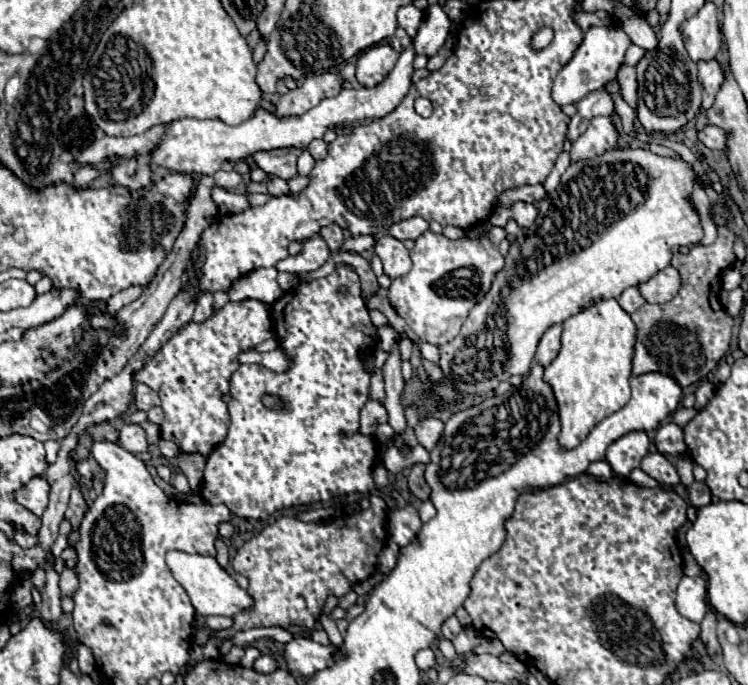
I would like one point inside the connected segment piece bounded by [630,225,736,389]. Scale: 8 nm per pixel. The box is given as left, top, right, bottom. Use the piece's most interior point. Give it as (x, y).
(685, 338)

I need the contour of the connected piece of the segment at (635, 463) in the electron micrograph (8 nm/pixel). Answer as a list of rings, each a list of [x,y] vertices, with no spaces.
[[[630,431],[606,449],[606,461],[618,477],[628,477],[632,469],[640,467],[640,461],[648,455],[648,447],[650,439],[644,431]]]

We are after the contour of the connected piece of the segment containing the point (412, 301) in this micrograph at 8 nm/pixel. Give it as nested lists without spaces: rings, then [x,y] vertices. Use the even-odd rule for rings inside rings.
[[[430,229],[416,239],[410,257],[414,263],[410,273],[392,281],[388,299],[396,313],[418,335],[418,339],[432,345],[444,345],[460,333],[460,327],[466,321],[470,309],[478,303],[480,295],[484,297],[496,273],[504,267],[504,257],[498,253],[498,247],[490,243],[488,237],[460,237],[452,241],[444,235],[432,233]],[[452,285],[454,297],[448,295],[448,291],[452,289],[446,289]]]

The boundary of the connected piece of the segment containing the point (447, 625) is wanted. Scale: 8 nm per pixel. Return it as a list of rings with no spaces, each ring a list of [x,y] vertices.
[[[456,615],[448,617],[448,619],[444,621],[444,625],[442,625],[442,635],[444,635],[446,639],[450,639],[450,641],[452,641],[460,631],[462,631],[462,625],[460,625],[460,621],[458,621]]]

